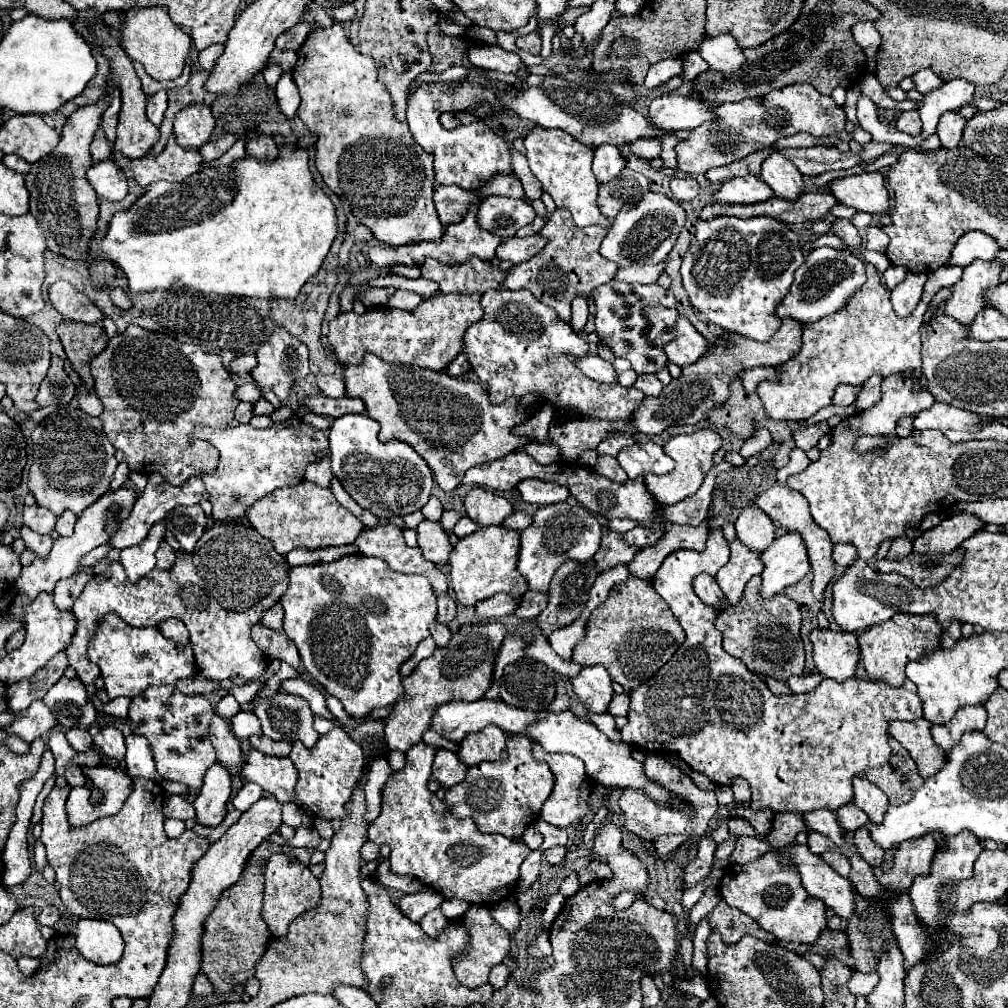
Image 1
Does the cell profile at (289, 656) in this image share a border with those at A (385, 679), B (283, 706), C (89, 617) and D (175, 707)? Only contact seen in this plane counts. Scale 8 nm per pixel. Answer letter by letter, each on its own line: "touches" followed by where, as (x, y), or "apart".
A: touches (295, 646)
B: apart
C: touches (255, 642)
D: apart

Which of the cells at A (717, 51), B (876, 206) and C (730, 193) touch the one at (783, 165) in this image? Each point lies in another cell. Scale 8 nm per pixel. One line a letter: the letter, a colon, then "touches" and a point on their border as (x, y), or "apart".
A: apart
B: apart
C: touches (767, 184)

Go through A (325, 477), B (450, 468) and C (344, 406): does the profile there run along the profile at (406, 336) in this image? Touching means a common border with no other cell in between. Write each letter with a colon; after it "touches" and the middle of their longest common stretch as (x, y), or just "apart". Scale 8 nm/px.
A: apart
B: touches (391, 363)
C: apart

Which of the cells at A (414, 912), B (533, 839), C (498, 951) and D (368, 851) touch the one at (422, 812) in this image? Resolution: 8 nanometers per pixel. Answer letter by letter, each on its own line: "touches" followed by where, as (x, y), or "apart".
A: touches (438, 891)
B: touches (525, 844)
C: touches (480, 904)
D: touches (374, 842)

